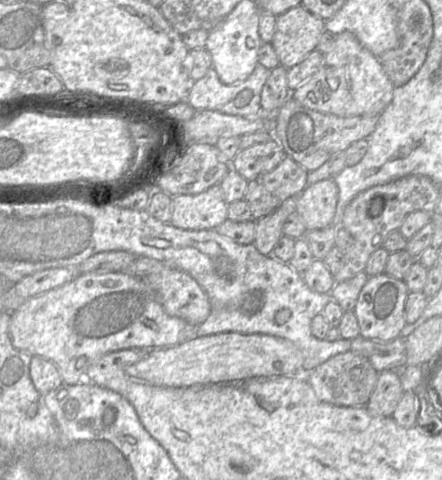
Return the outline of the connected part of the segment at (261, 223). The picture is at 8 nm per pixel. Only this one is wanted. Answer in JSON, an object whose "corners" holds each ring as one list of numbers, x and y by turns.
{"corners":[[297,197,287,199,271,214,256,220,253,245,263,254,273,257,273,249,283,234,283,225,287,218,296,212]]}

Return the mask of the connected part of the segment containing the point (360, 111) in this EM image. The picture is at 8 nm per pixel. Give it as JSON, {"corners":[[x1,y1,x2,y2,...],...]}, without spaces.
{"corners":[[344,31,336,35,334,47,325,54,319,70,291,91,291,98,306,108,332,113,339,117,379,116,391,102,394,88,395,86,385,73,379,58,363,47,352,32]]}

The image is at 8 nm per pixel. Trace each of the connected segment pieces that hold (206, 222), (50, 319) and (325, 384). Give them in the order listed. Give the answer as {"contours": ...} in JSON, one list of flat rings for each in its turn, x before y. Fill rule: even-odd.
{"contours":[[[219,184,195,195,172,197,171,224,186,230,213,230,228,215,228,204]],[[121,271,81,274,58,288,29,298,10,314,9,333,13,347,52,362,65,384,87,380,88,367,105,354,123,349,173,346,198,337,196,327,165,312,154,292,144,282]],[[351,350,337,354,303,374,307,374,307,382,321,402,346,407,366,407,379,375,365,356]]]}

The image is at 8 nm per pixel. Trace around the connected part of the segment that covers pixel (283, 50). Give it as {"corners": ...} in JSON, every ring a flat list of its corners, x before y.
{"corners":[[302,4,277,16,271,44,280,65,289,69,301,63,317,48,325,29,325,21]]}

